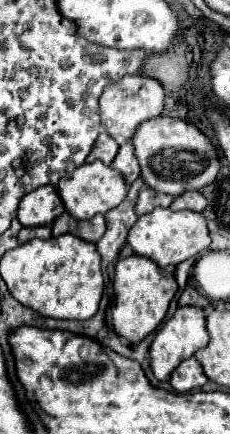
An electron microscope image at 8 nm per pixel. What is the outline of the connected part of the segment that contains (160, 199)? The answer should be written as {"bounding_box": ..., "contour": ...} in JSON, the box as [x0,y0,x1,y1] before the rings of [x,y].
{"bounding_box":[137,187,173,215],"contour":[[[145,187],[141,193],[139,193],[139,199],[137,199],[137,215],[145,215],[149,211],[153,211],[157,205],[161,207],[169,207],[173,203],[173,197],[171,195],[165,195],[165,193],[157,193],[155,189],[149,189]]]}

